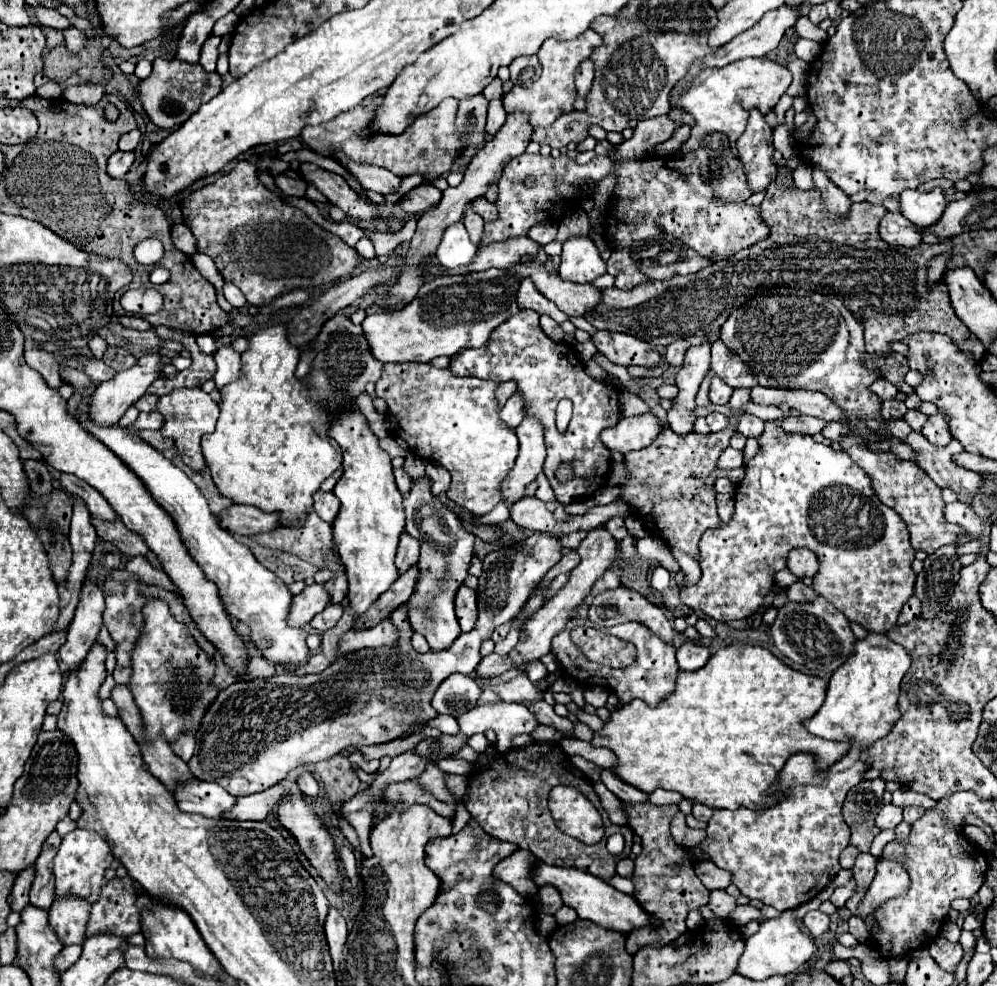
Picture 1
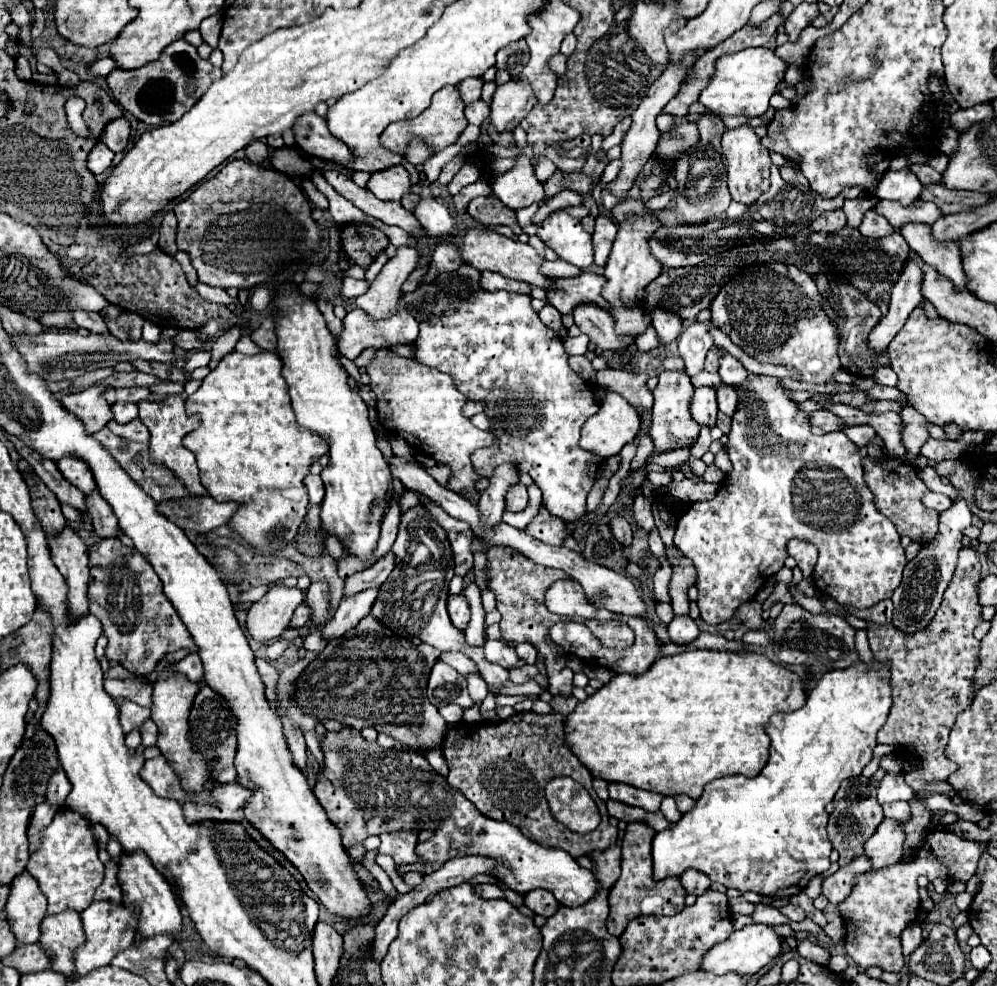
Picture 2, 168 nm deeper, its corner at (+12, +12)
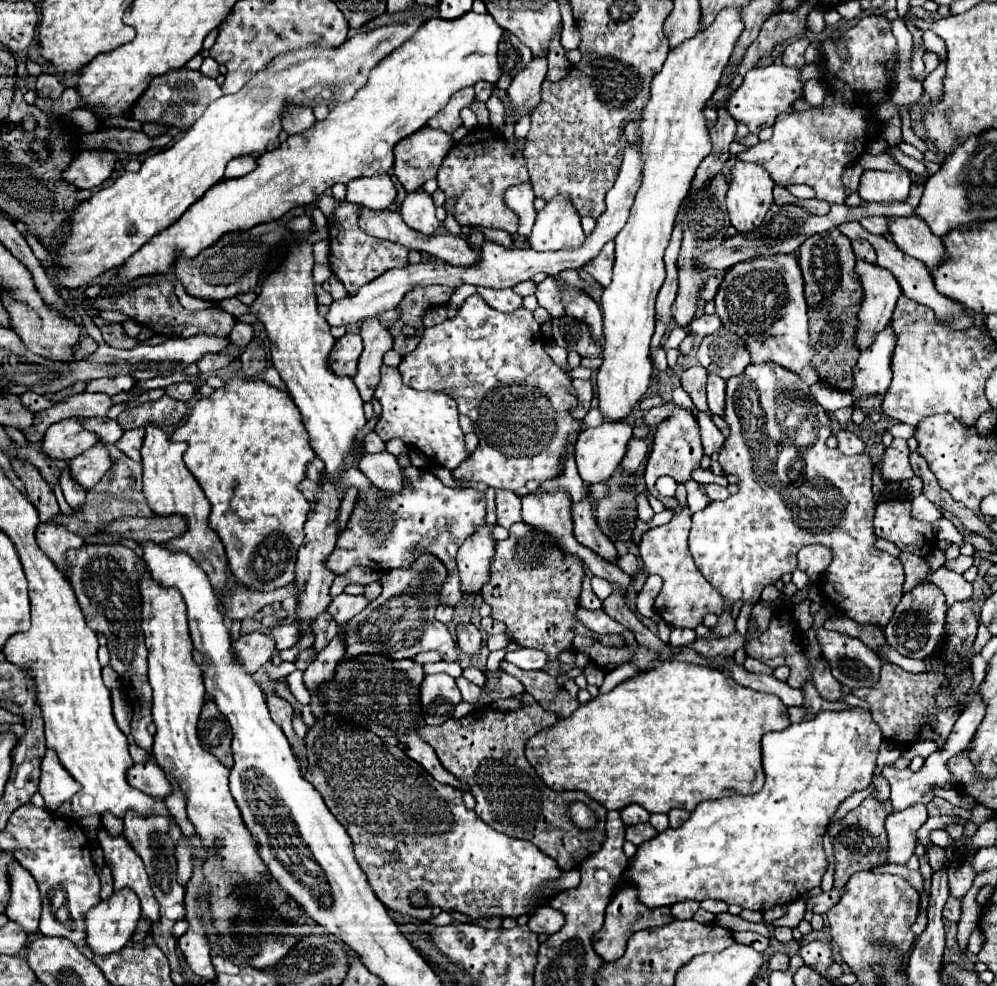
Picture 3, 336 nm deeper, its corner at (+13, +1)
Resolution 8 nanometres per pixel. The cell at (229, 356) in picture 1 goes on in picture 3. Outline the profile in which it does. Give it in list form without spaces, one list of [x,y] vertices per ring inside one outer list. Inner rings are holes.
[[[237,321],[231,335],[229,335],[229,341],[235,345],[235,347],[247,347],[249,341],[253,339],[253,327],[249,323],[243,323],[243,321]]]

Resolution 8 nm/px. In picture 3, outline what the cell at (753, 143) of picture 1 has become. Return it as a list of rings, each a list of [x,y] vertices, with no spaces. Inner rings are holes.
[[[739,161],[733,167],[731,175],[733,175],[733,181],[727,191],[727,213],[729,213],[731,225],[737,229],[737,233],[747,235],[747,233],[753,233],[763,223],[765,213],[769,211],[769,207],[773,203],[771,191],[775,187],[775,183],[771,181],[769,173],[765,173],[763,167],[753,165],[753,163],[743,163],[743,161]]]

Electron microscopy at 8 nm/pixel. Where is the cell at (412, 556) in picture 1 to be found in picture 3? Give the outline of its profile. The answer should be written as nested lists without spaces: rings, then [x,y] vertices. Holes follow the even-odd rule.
[[[341,593],[339,597],[335,597],[329,605],[329,615],[337,621],[337,625],[345,625],[347,621],[351,621],[357,613],[361,613],[367,605],[367,597],[365,595],[347,595]]]

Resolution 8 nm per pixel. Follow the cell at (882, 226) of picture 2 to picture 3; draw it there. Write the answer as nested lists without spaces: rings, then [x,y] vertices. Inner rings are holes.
[[[855,239],[855,241],[853,241],[853,251],[855,251],[857,259],[867,261],[867,263],[875,263],[875,249],[871,247],[869,241],[865,241],[865,239]]]

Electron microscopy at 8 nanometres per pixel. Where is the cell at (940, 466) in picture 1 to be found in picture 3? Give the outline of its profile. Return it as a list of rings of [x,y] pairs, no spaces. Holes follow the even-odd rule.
[[[929,583],[929,585],[913,587],[913,591],[903,595],[903,599],[899,601],[899,605],[895,609],[893,619],[889,621],[889,625],[885,629],[887,643],[905,657],[911,657],[911,659],[929,657],[929,653],[935,653],[937,645],[941,643],[943,627],[945,627],[945,613],[947,613],[945,595],[937,585]]]

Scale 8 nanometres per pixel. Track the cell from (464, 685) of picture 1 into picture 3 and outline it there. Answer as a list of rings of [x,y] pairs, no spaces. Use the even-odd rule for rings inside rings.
[[[427,675],[421,683],[421,711],[427,725],[441,725],[461,703],[459,687],[449,675]]]

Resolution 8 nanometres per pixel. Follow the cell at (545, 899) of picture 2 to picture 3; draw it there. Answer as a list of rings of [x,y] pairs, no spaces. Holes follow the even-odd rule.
[[[541,905],[531,913],[527,925],[529,925],[529,929],[533,933],[553,935],[563,927],[563,913],[553,909],[553,907],[549,907],[549,905]]]

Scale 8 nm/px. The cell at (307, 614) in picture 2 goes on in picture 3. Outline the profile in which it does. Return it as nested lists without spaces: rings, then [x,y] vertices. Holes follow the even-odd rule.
[[[281,625],[281,627],[269,627],[269,637],[273,637],[277,649],[291,649],[299,641],[299,631],[297,625]]]

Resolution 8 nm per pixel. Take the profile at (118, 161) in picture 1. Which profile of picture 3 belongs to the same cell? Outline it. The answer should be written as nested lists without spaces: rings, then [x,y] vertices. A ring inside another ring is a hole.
[[[81,151],[61,173],[63,181],[69,181],[77,189],[93,189],[101,185],[113,173],[113,153]]]

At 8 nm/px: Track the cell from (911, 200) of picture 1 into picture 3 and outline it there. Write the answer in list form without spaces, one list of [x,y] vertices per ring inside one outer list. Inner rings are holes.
[[[863,171],[857,193],[863,201],[905,201],[909,187],[905,171]]]

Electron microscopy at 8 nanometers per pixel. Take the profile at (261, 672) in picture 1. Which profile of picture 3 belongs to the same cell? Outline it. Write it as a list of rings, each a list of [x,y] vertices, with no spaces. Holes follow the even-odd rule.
[[[271,693],[267,695],[267,707],[269,707],[269,713],[271,713],[273,721],[283,729],[283,733],[287,735],[287,739],[293,741],[293,737],[295,737],[295,731],[293,731],[293,727],[291,727],[293,707],[291,707],[285,699],[281,699],[281,697],[277,697],[277,695],[273,697]]]

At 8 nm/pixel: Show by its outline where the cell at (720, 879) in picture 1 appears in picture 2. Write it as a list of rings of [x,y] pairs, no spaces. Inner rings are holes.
[[[686,870],[680,876],[680,880],[682,880],[682,886],[696,896],[710,888],[710,878],[706,874],[700,874],[700,870]]]

